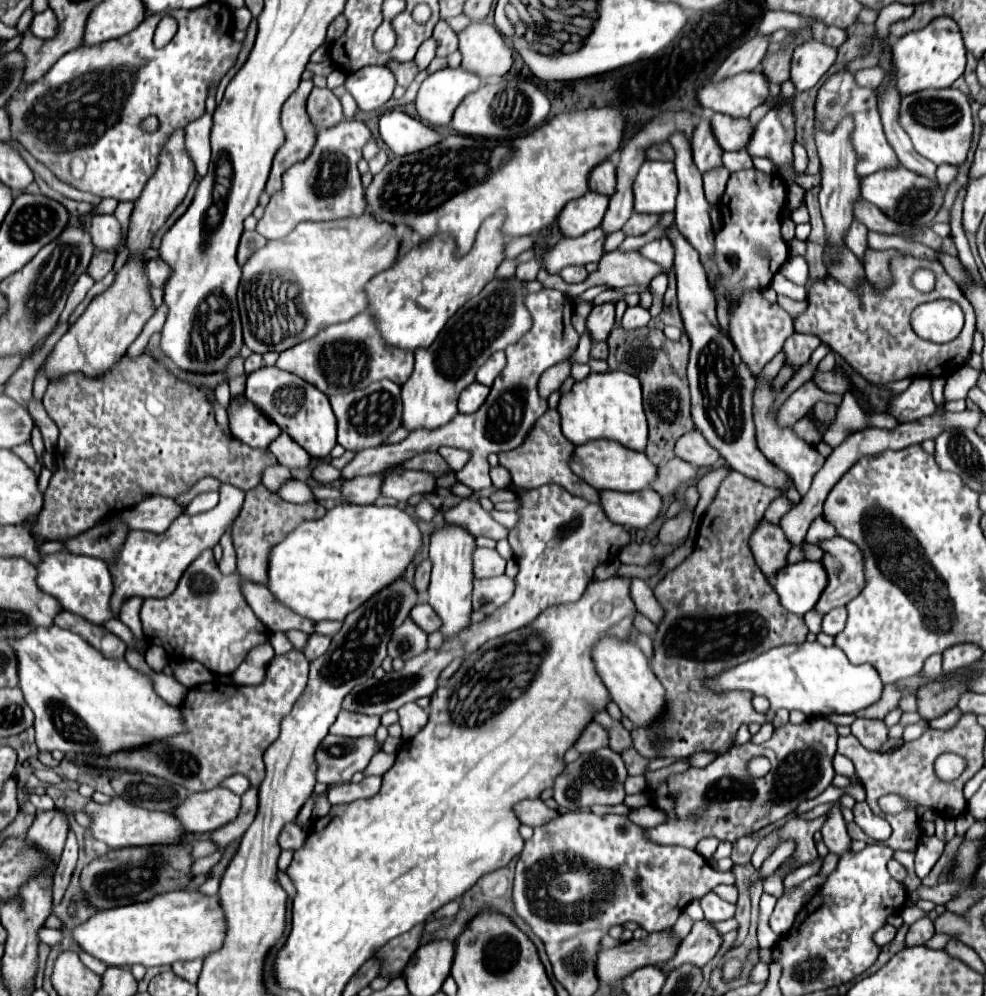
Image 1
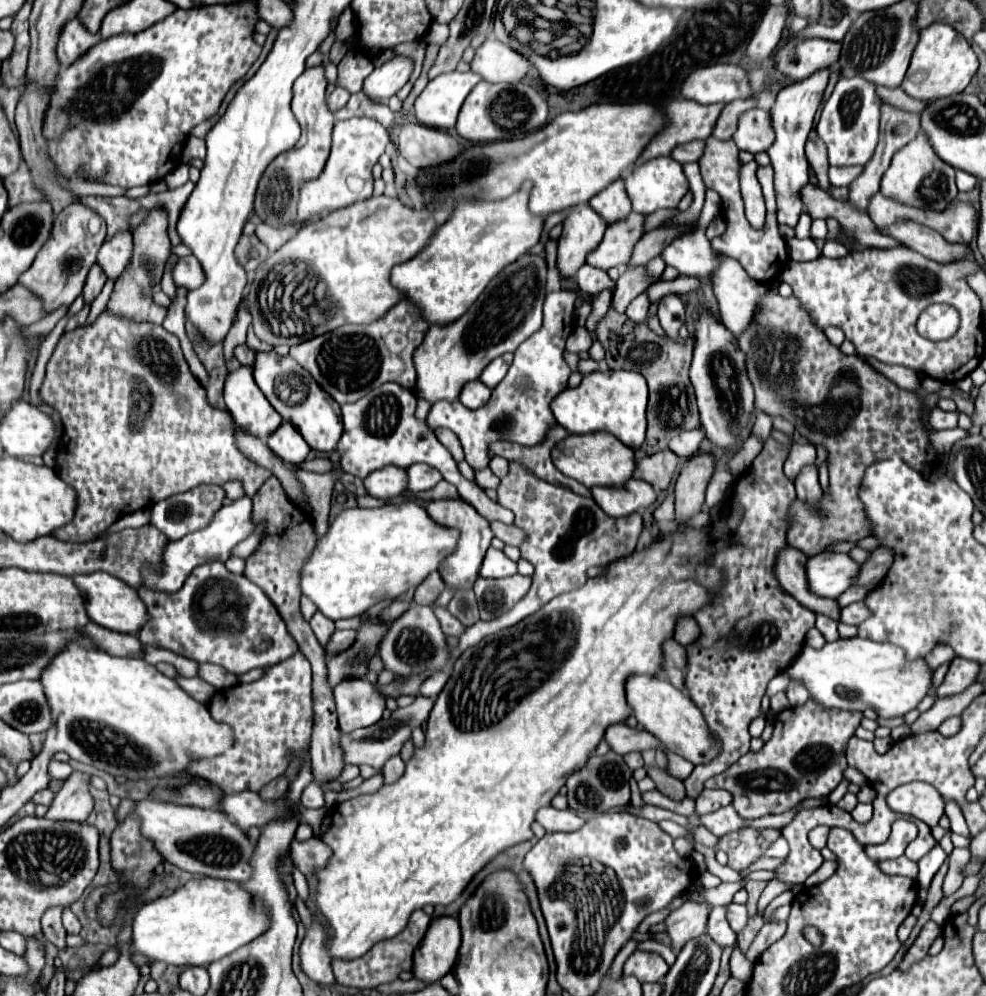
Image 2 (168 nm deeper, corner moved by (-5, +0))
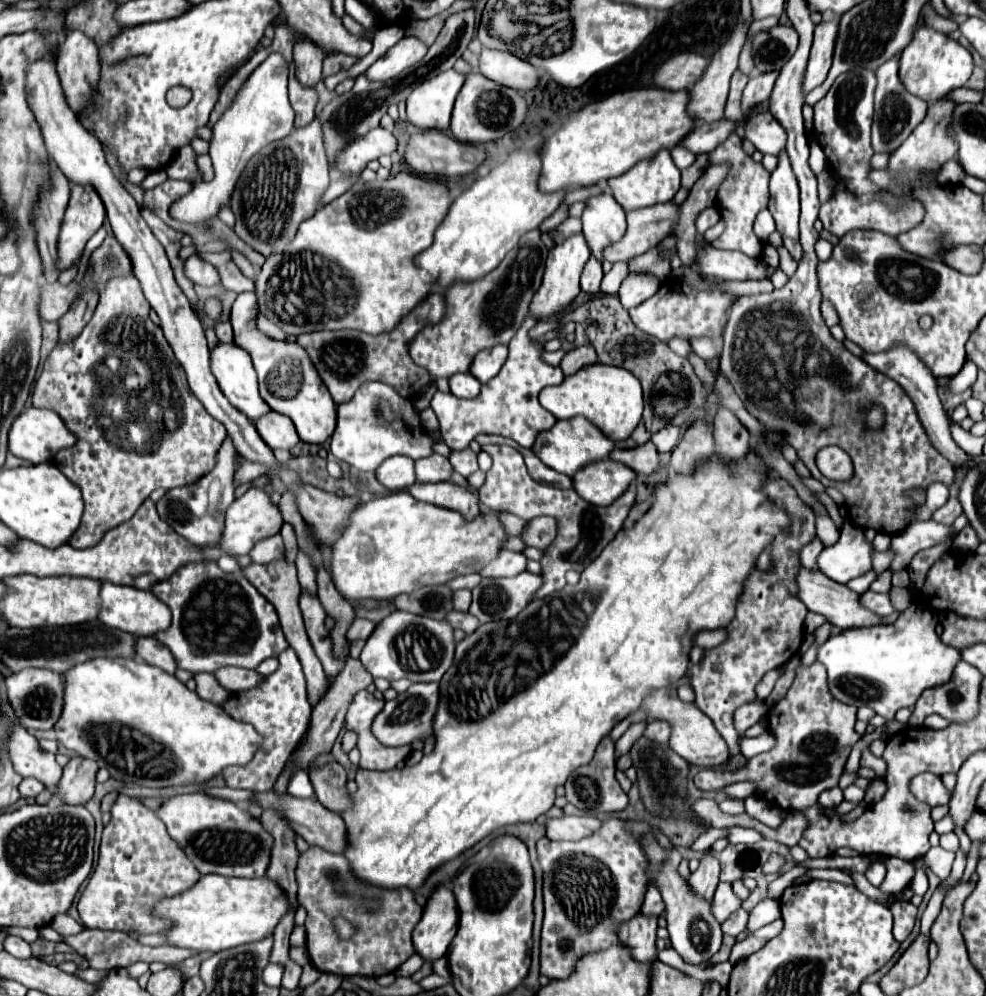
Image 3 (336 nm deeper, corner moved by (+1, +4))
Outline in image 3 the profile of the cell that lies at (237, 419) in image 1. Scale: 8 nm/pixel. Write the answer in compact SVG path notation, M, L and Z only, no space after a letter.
M217 343L211 349L211 373L215 375L219 389L229 399L229 403L233 407L237 407L241 413L245 413L251 421L257 421L261 415L271 411L267 407L267 403L263 403L263 399L257 391L257 375L255 375L255 369L251 365L251 357L247 355L247 351L243 351L235 343Z

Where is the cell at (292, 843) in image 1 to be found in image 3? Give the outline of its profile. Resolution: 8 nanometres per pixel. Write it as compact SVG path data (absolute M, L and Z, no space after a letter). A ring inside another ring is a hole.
M311 847L299 857L297 885L297 901L307 911L307 955L309 963L317 971L341 977L361 975L377 979L397 971L401 963L415 953L411 931L419 923L423 907L417 905L413 891L407 891L407 887L399 887L399 891L371 887L355 877L345 855L327 853L319 847ZM335 917L343 917L355 927L355 935L351 939L339 939L333 925Z

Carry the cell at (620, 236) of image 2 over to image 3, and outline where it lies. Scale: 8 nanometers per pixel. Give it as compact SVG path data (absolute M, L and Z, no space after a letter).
M673 201L629 211L627 233L619 243L605 249L605 259L617 263L643 255L647 249L659 245L671 235L675 229L675 219L679 219L679 205Z

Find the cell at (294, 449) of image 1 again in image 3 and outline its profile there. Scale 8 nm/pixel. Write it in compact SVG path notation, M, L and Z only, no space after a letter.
M269 411L267 415L259 417L255 421L255 429L271 449L291 449L299 443L299 435L293 427L293 421L287 415L275 411Z

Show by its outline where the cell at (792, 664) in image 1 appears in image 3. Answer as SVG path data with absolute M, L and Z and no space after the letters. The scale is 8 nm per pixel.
M911 603L909 609L905 609L891 625L859 627L859 629L845 629L841 633L833 633L817 653L819 663L827 667L831 695L835 695L835 699L847 705L867 705L875 709L877 715L883 715L887 721L893 721L895 711L901 707L913 709L925 689L951 681L953 669L961 661L959 649L945 645L935 633L937 623L938 617L933 610L921 603Z

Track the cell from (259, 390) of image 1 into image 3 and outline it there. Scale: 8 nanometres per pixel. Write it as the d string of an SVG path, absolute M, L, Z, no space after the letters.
M241 293L237 297L237 301L233 303L233 309L231 309L233 341L235 341L235 345L239 345L241 349L245 349L251 355L253 367L255 367L257 377L259 377L259 393L261 393L263 401L273 411L287 415L295 423L295 429L297 429L301 441L305 441L305 443L323 443L335 431L335 421L337 421L337 407L335 407L327 387L323 387L323 381L319 379L319 373L315 371L311 359L307 359L307 351L303 351L303 347L299 347L297 343L277 341L277 339L271 339L265 333L261 333L257 329L257 315L259 315L257 295L255 293Z

